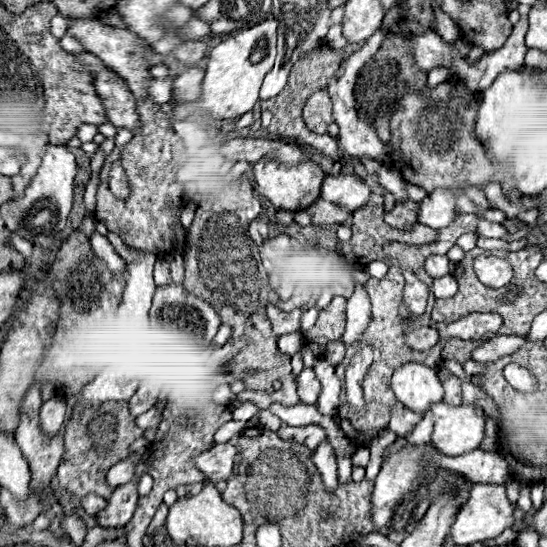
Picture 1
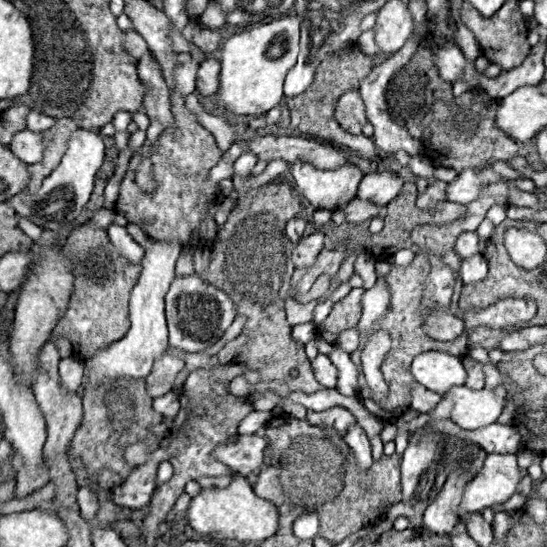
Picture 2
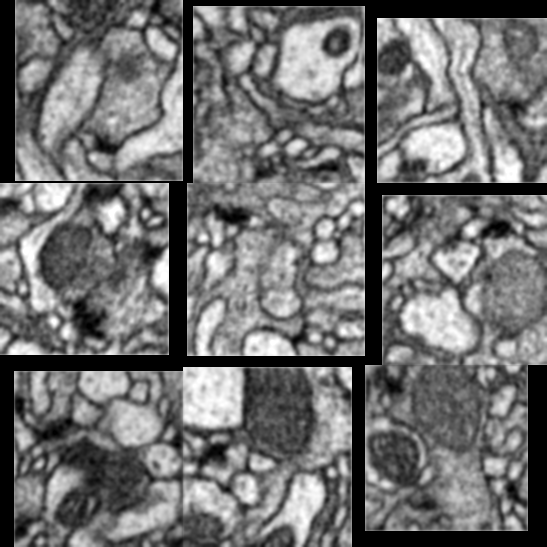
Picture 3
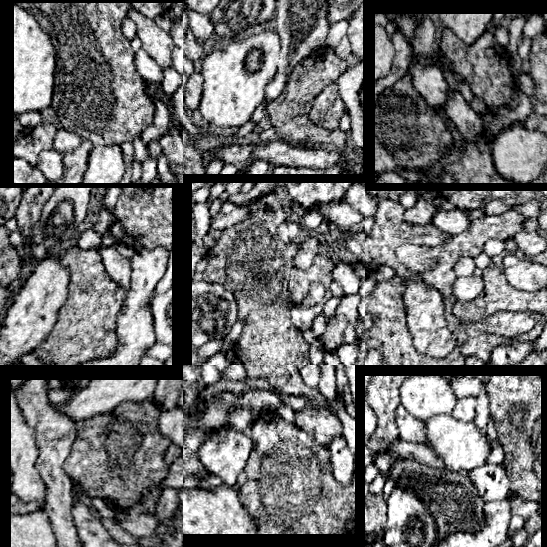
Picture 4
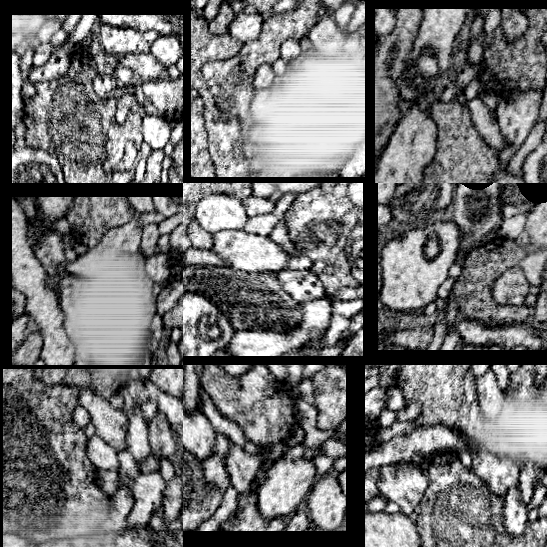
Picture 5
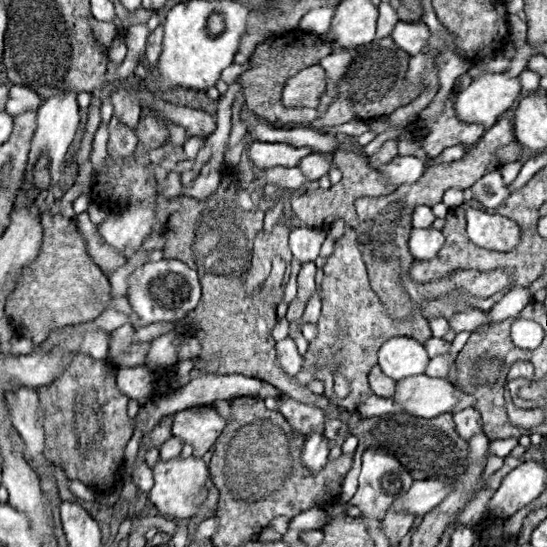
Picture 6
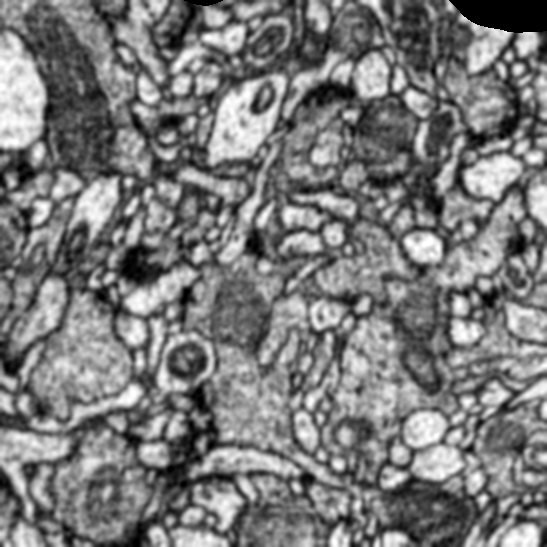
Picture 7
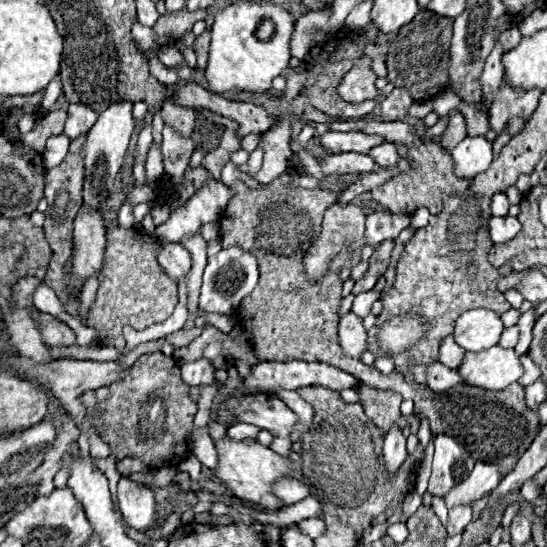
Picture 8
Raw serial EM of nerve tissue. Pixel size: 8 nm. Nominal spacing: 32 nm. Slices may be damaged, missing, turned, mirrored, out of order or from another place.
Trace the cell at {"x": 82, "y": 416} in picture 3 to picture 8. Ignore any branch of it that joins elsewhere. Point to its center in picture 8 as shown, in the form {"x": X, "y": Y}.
{"x": 451, "y": 354}

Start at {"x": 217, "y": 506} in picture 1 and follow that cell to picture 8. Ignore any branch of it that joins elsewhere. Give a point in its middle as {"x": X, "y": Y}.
{"x": 249, "y": 461}

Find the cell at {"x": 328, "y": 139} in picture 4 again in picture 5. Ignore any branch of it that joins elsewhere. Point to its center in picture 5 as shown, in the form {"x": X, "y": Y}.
{"x": 490, "y": 260}

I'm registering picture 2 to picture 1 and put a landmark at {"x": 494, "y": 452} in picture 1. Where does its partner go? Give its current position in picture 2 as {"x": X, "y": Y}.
{"x": 510, "y": 426}

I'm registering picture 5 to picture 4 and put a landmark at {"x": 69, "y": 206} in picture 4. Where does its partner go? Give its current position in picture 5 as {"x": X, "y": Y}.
{"x": 431, "y": 56}

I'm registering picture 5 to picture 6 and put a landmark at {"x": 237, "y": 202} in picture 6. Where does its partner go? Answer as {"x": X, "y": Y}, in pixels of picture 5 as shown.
{"x": 90, "y": 87}

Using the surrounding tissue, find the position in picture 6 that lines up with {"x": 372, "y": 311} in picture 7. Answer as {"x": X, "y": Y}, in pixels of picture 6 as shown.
{"x": 344, "y": 235}

